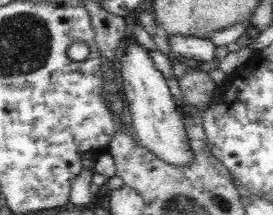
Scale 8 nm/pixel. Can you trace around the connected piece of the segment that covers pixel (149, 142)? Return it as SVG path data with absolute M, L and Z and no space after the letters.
M131 40L119 59L119 80L122 83L122 97L131 113L131 124L139 143L157 155L157 158L175 166L189 165L194 158L190 148L182 115L173 100L167 78L155 68L149 50L139 42Z

